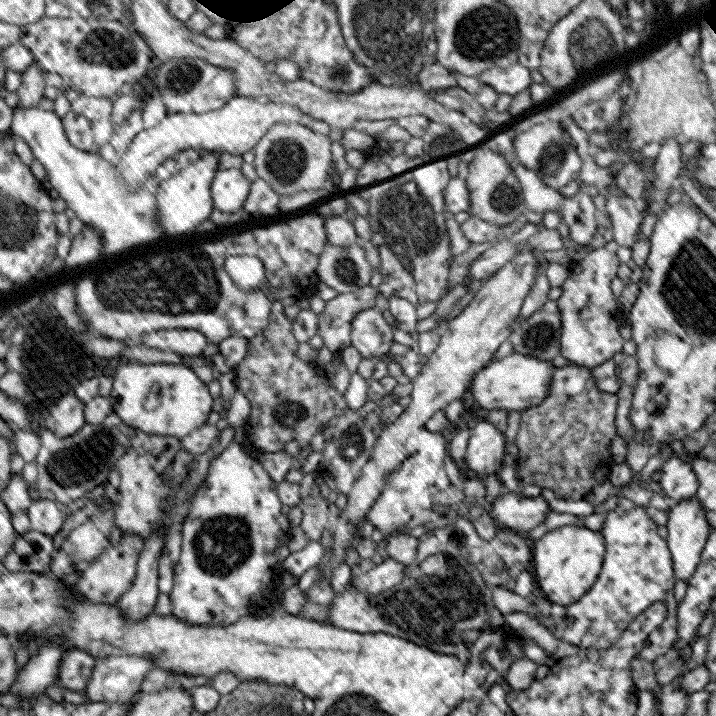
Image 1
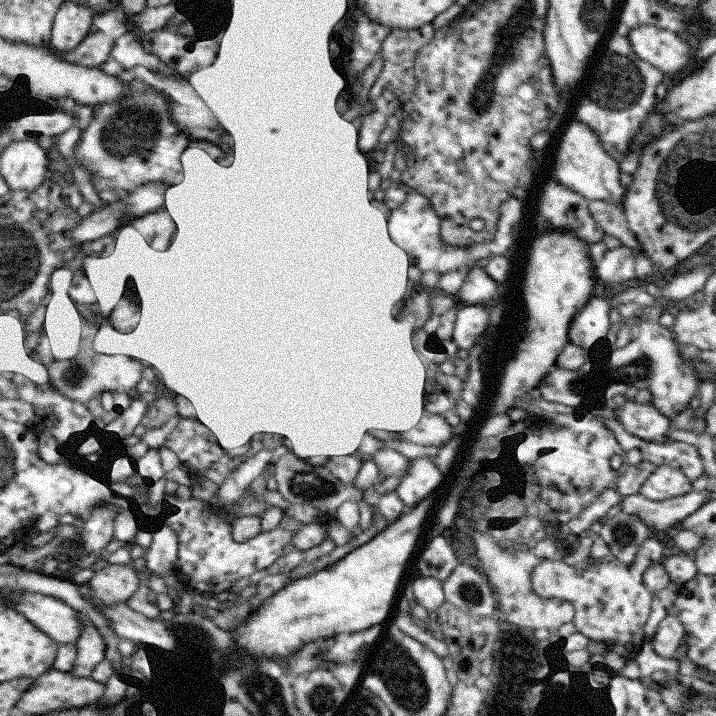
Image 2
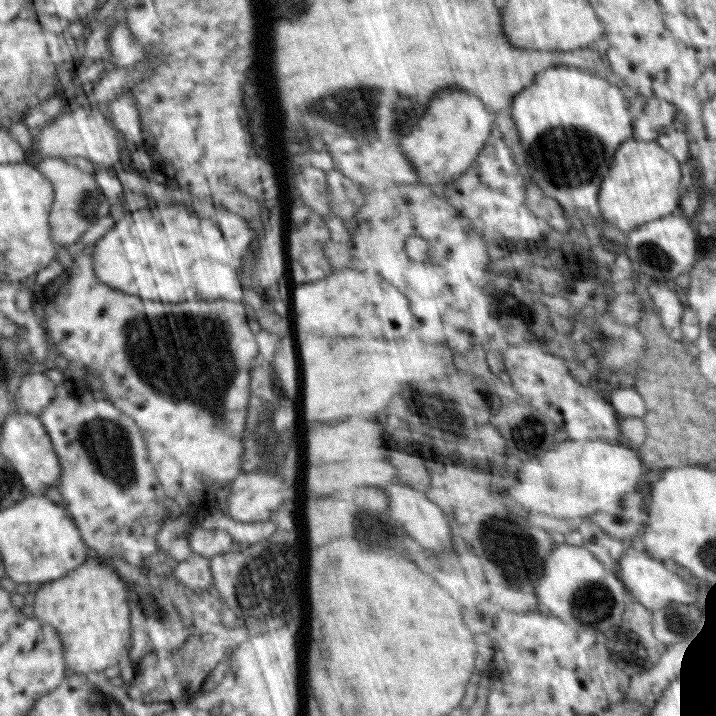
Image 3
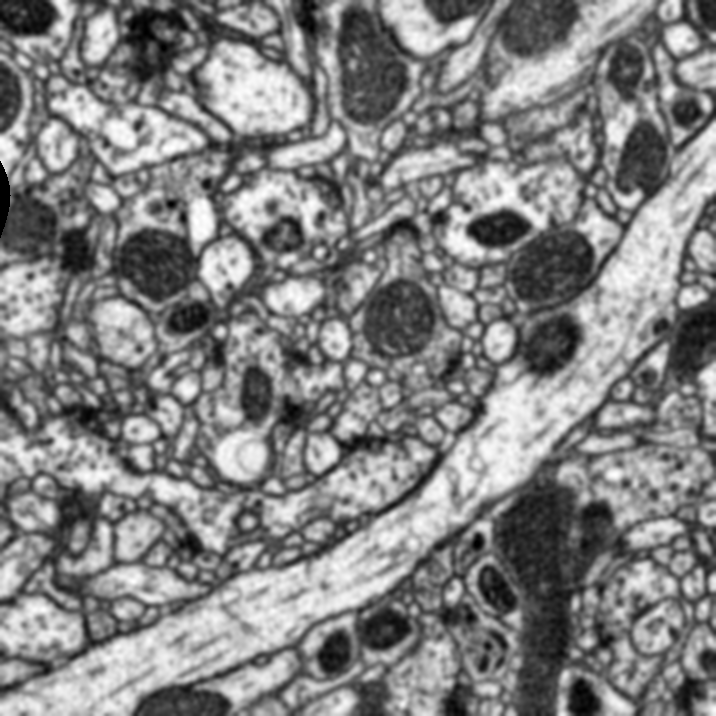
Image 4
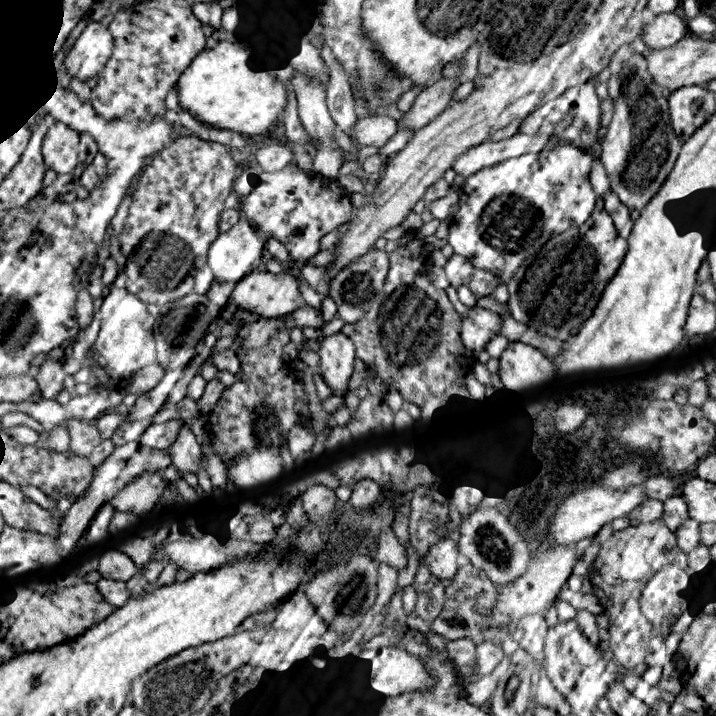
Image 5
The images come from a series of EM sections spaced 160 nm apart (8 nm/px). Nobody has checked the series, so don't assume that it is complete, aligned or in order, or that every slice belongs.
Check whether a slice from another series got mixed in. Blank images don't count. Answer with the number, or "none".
3

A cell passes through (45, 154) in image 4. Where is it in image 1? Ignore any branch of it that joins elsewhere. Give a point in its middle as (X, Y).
(679, 480)

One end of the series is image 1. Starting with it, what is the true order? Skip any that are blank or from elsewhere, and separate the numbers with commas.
1, 5, 4, 2

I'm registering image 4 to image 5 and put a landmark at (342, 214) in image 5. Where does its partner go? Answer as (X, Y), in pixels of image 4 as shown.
(340, 219)

